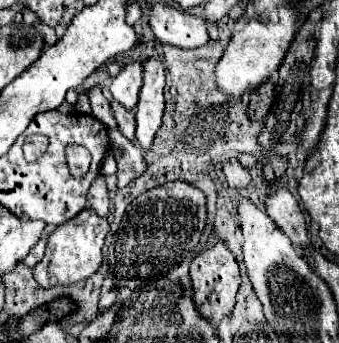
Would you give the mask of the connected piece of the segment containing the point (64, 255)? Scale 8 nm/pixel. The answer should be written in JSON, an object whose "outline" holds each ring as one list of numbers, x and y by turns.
{"outline":[[83,209,77,217,73,217,65,225,55,227,53,233,49,235,45,257,35,265,35,281,43,289,49,289,55,285,71,285,91,277,103,263,101,249,107,233,109,233,107,219,99,217,91,209]]}

